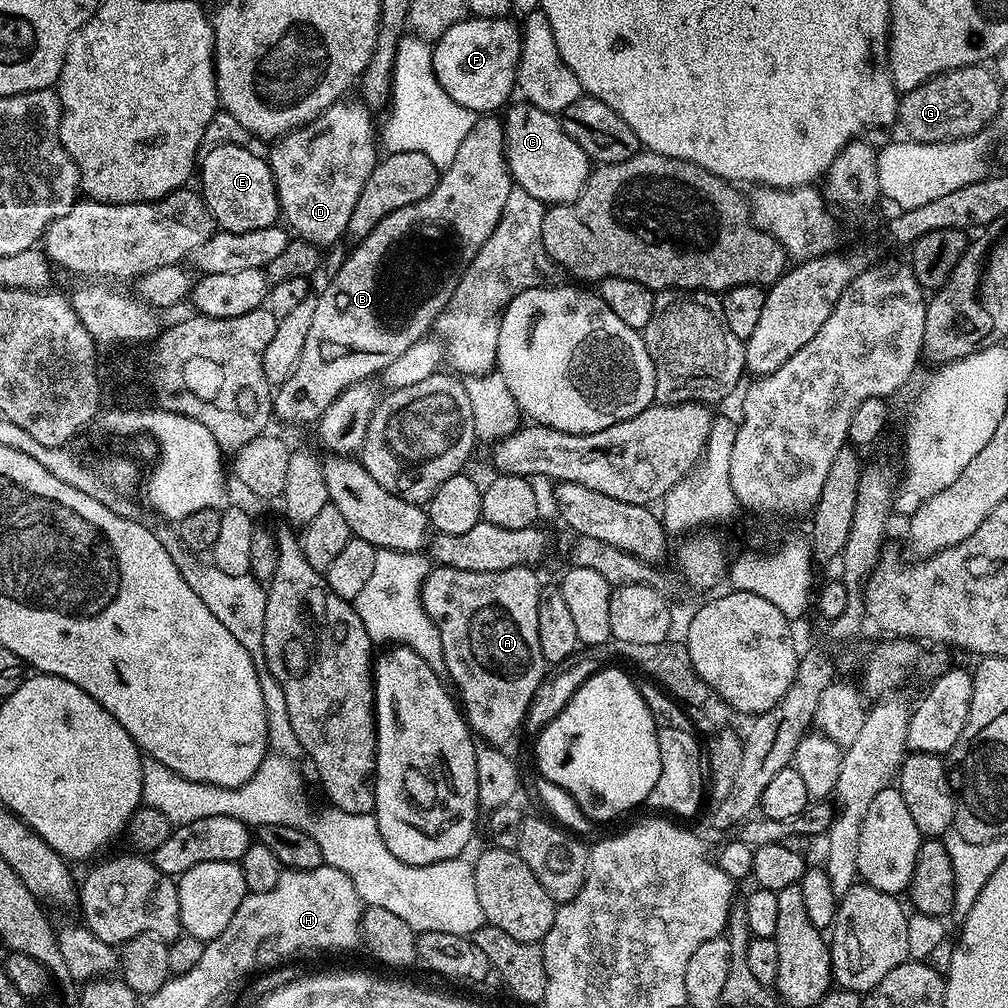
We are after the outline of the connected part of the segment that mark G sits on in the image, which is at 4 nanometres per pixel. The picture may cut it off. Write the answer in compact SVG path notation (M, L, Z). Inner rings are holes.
M972 64L969 68L956 68L953 72L944 72L940 76L933 76L922 86L903 93L899 97L900 110L898 113L899 127L904 127L903 135L909 140L917 140L923 144L937 144L943 140L960 140L963 136L974 136L983 132L991 120L995 121L1000 115L1002 84L997 79L991 67Z

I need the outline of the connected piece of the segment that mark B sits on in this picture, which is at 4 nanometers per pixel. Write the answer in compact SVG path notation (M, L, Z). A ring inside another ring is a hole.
M481 115L477 119L476 125L470 130L470 134L466 134L462 146L458 146L458 154L454 154L454 162L450 162L450 166L441 171L438 186L434 186L431 194L410 206L402 206L402 210L394 210L394 214L382 218L382 222L378 222L378 226L374 226L374 230L370 230L368 237L351 249L352 253L345 258L344 265L336 272L336 277L321 290L320 297L315 297L314 314L310 318L310 331L306 334L306 346L302 346L302 358L298 358L298 366L294 366L290 378L286 378L286 382L282 382L275 389L272 397L272 410L275 419L285 420L288 424L315 425L319 421L320 415L330 406L330 402L334 402L334 398L344 392L344 389L349 388L351 384L367 381L372 378L368 376L374 375L375 372L376 375L383 373L384 368L390 366L390 362L394 362L394 358L398 358L398 354L406 354L406 350L410 350L410 346L414 346L414 342L425 339L433 329L440 311L450 302L450 298L460 281L460 276L467 268L468 263L478 254L478 250L482 250L482 246L486 242L486 238L490 238L494 226L498 226L498 218L502 218L502 206L506 206L506 198L510 198L512 187L514 187L514 181L508 172L508 160L504 156L503 123L495 115Z

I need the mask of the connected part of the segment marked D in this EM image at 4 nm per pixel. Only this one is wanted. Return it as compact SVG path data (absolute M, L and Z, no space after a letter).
M348 99L335 100L325 112L310 122L279 137L269 147L273 148L266 152L272 176L276 179L283 223L299 239L310 242L321 250L327 250L331 244L345 239L344 231L350 222L350 214L354 214L354 202L358 202L358 194L362 194L362 186L366 186L366 178L370 178L378 159L378 128L377 125L376 128L372 125L373 109L363 99Z

